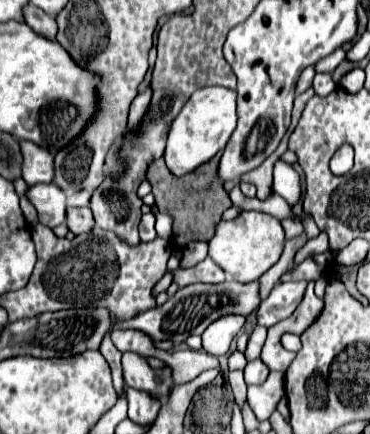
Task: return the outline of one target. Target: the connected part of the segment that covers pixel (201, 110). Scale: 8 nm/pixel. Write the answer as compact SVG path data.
M219 86L199 88L197 92L193 92L193 96L183 106L183 110L171 122L167 136L167 148L163 158L173 176L185 176L193 172L195 168L209 162L219 150L225 148L229 136L237 126L235 96L237 94L233 90L225 90Z

